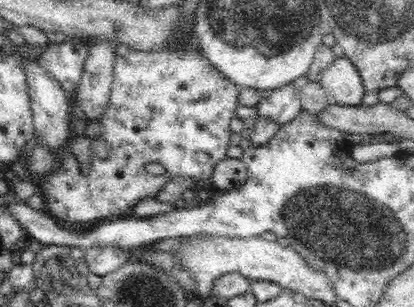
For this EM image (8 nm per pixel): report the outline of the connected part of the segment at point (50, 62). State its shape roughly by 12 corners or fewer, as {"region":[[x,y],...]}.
{"region":[[89,45],[42,47],[37,63],[58,80],[71,104]]}

